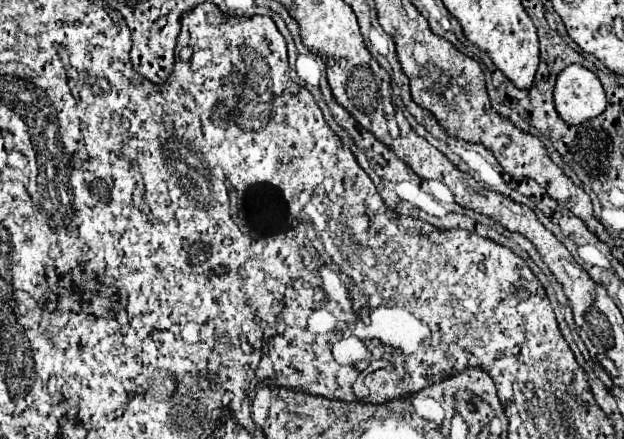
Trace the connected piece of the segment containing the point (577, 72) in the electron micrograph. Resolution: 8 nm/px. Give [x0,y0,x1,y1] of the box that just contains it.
[554,64,604,124]

